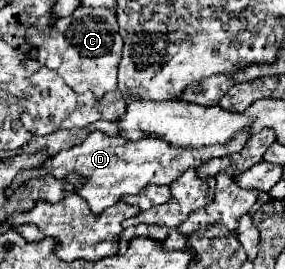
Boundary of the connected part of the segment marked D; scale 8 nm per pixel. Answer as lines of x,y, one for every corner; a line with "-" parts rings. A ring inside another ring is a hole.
241,129
241,133
237,133
237,137
233,141
227,141
225,145
207,145
205,149
173,149
171,145
167,145
167,141
161,141
159,137
125,141
123,137
109,137
103,131
91,131
81,145
49,157
45,165
35,171
35,175
53,175
57,179
63,179
71,171
85,175
87,181
77,193
89,203
91,213
101,213
103,209
121,201
123,195
137,195
149,183
171,185
189,167
199,167
213,157
227,157
241,151
249,135
249,129

